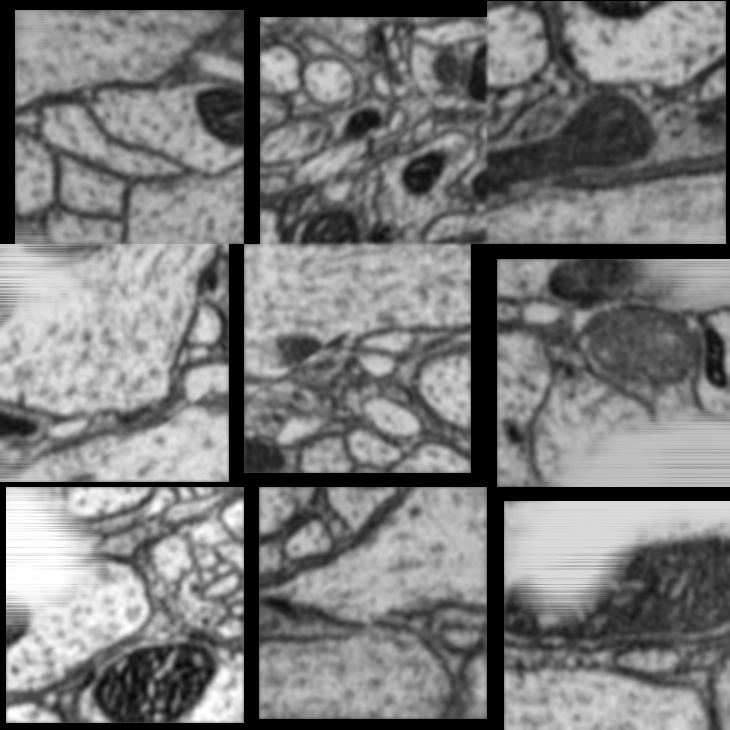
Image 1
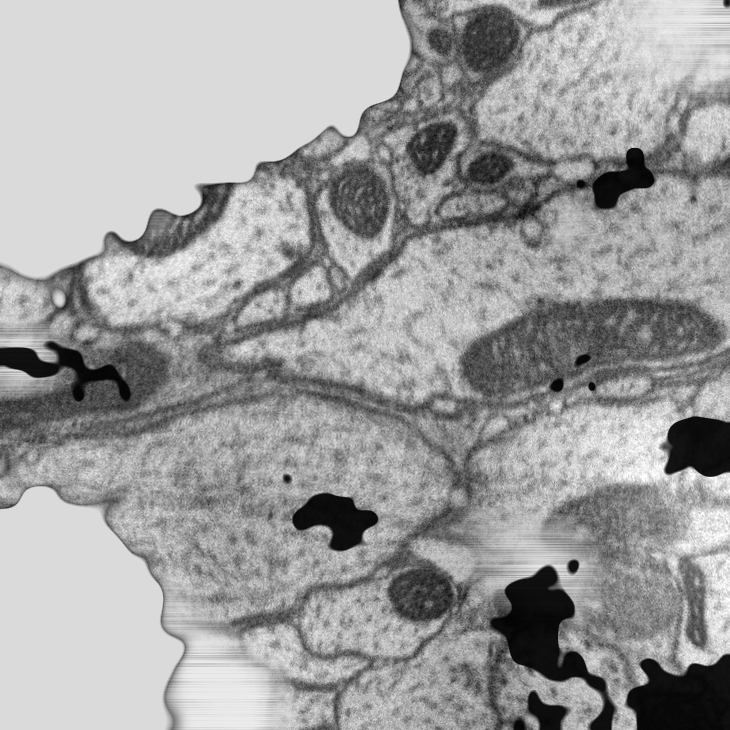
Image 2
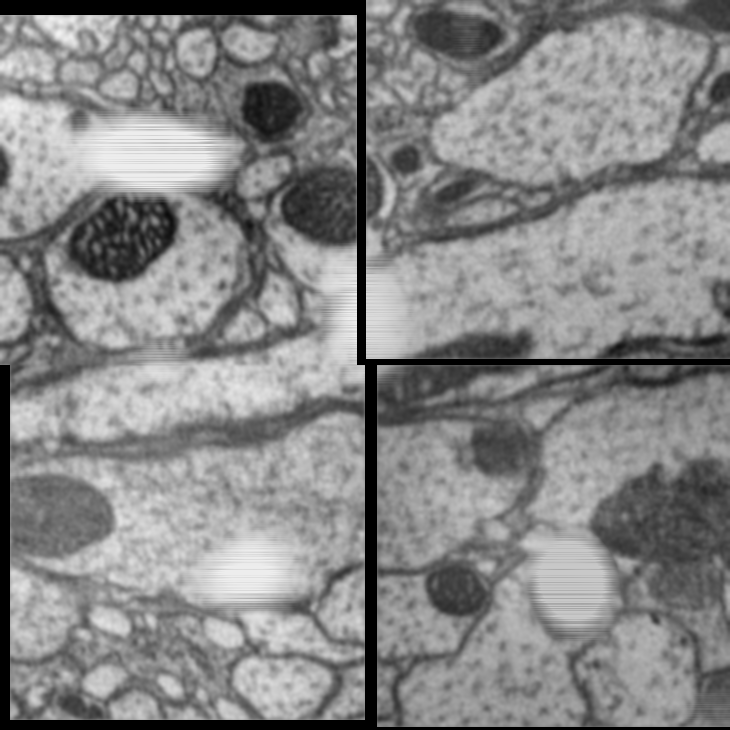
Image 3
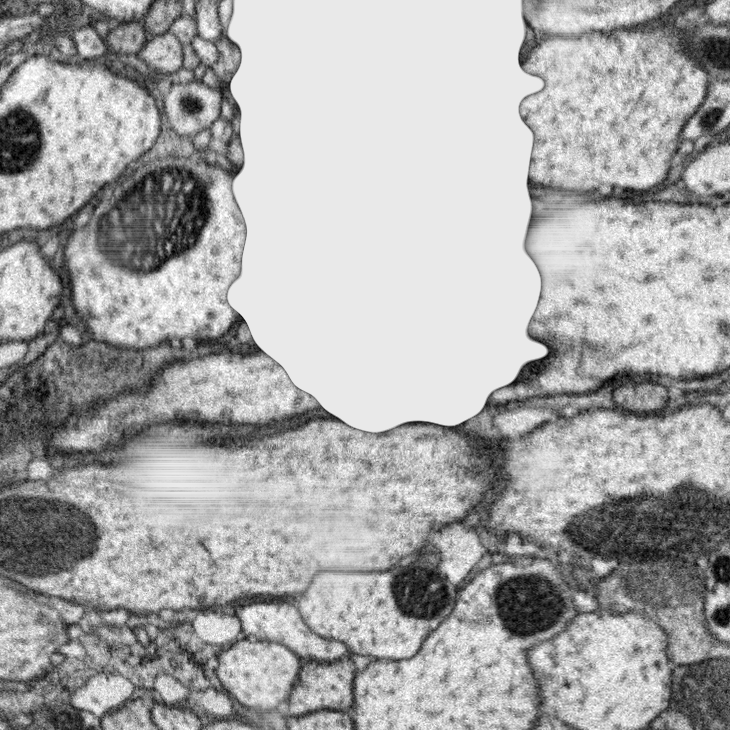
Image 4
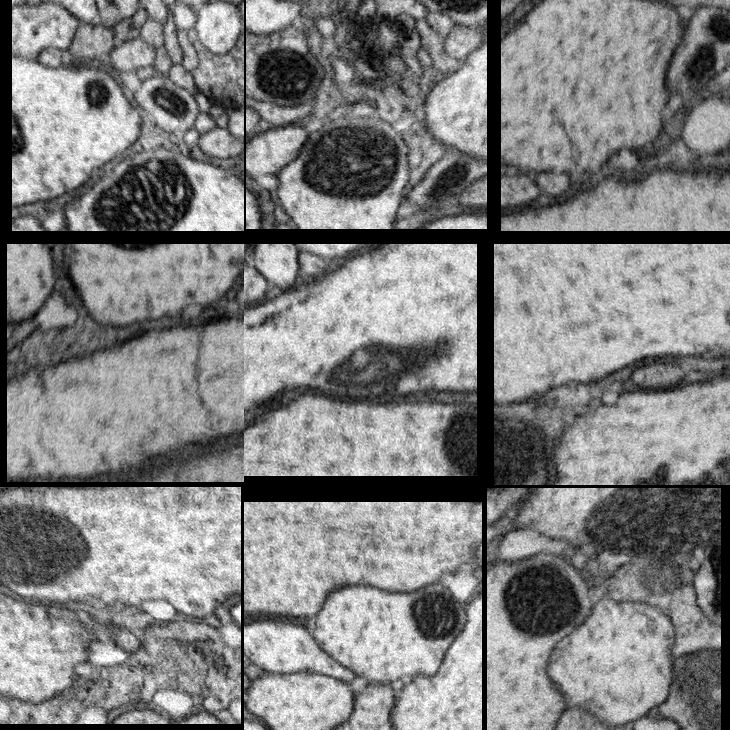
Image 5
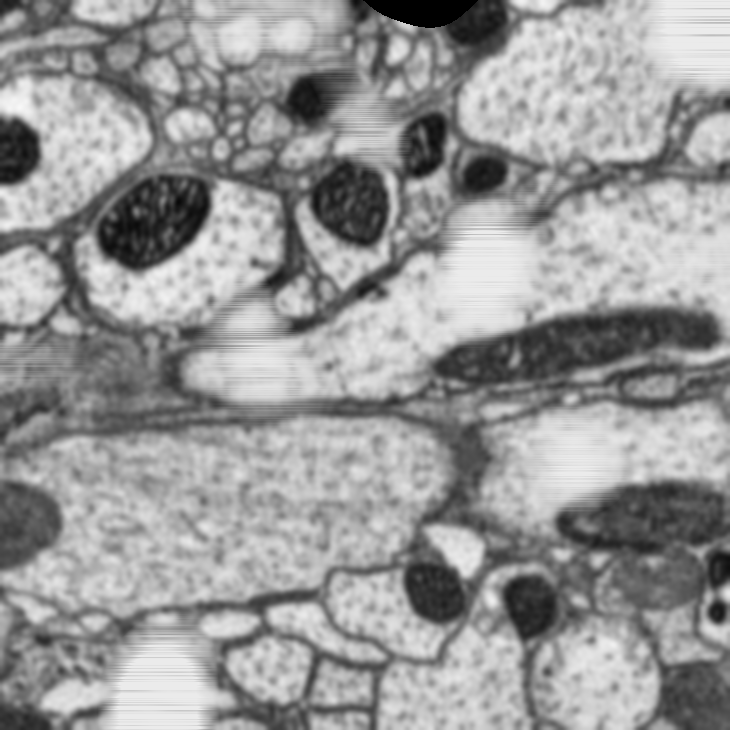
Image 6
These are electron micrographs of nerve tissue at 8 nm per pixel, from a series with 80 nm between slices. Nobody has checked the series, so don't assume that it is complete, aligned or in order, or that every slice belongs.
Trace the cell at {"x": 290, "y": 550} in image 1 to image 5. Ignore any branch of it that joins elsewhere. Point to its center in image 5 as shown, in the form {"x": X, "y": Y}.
{"x": 277, "y": 257}

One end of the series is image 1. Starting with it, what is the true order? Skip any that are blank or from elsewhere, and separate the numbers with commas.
1, 2, 6, 4, 3, 5

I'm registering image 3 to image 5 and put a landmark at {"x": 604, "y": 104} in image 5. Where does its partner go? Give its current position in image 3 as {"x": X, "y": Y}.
{"x": 609, "y": 131}

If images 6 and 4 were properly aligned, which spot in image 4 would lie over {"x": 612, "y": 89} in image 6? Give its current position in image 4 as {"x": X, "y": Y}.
{"x": 624, "y": 114}

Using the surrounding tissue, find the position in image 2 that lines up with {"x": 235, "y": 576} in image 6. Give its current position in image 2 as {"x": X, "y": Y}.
{"x": 214, "y": 590}

